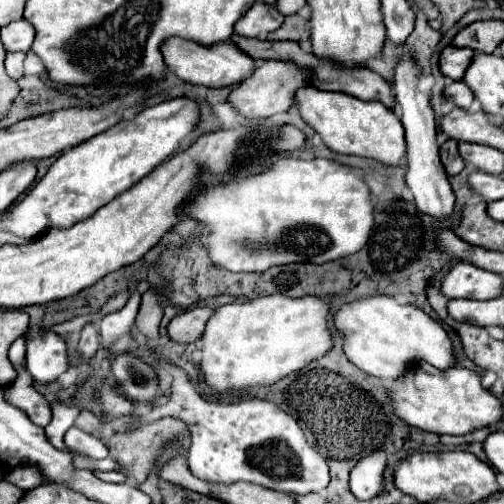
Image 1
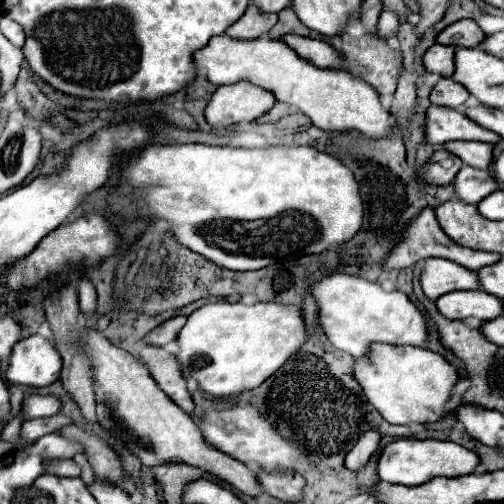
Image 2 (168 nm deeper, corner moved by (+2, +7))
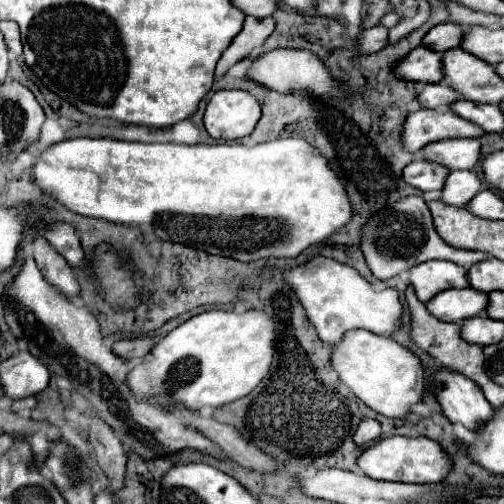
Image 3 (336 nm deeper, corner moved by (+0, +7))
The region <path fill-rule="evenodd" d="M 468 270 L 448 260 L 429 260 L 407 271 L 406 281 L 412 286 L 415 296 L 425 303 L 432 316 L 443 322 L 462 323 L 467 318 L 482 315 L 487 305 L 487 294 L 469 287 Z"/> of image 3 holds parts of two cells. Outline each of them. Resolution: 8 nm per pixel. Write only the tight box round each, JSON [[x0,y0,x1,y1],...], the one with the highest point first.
[[406,260,469,303],[425,288,487,323]]

